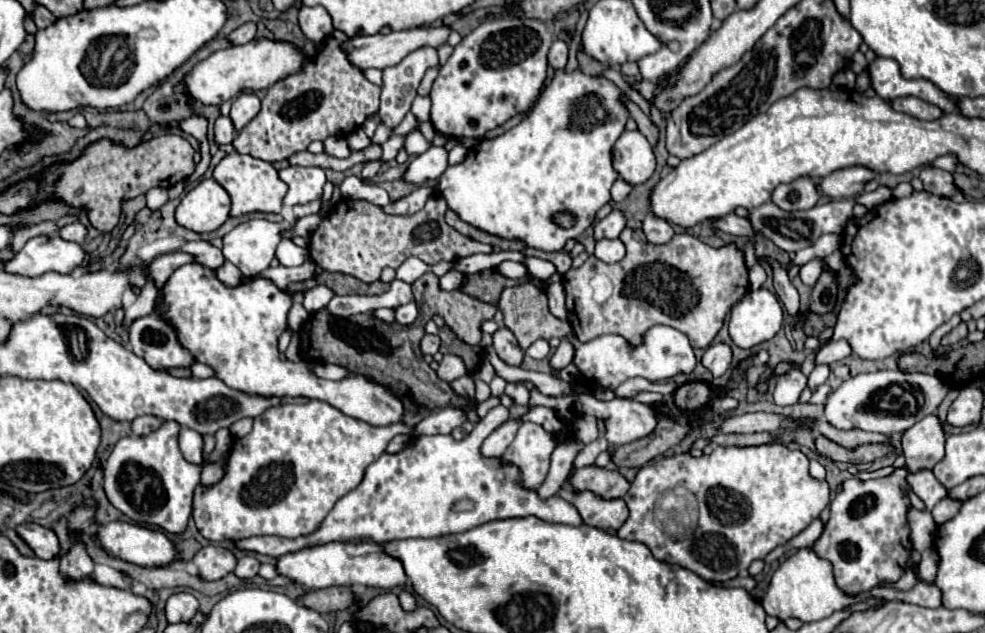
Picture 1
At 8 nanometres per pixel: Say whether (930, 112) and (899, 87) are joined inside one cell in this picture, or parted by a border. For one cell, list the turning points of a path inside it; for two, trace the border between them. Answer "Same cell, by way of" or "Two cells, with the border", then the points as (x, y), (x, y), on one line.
Two cells, with the border (892, 100), (898, 97), (918, 97), (918, 99), (923, 99), (928, 103), (941, 107), (945, 114)

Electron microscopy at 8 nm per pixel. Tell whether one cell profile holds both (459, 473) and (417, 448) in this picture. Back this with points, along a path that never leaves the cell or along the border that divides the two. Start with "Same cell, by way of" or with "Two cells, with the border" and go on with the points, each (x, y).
Same cell, by way of (458, 455), (426, 464)

